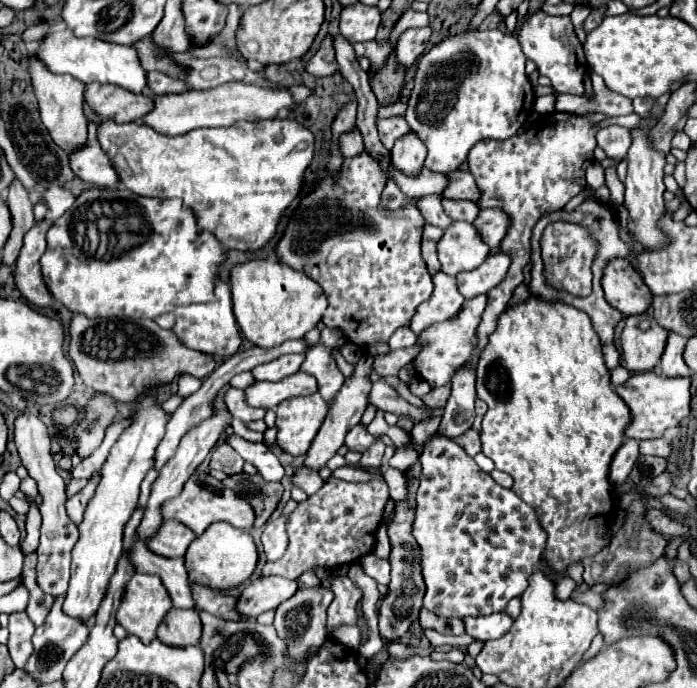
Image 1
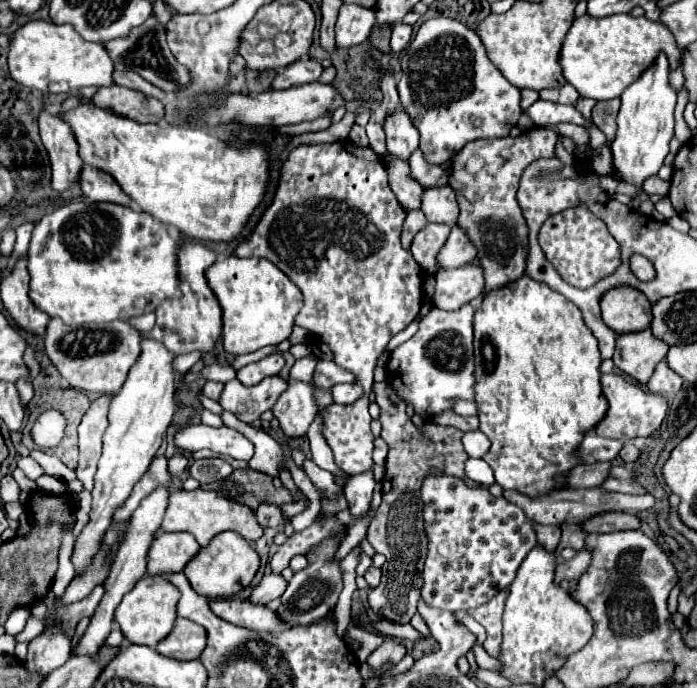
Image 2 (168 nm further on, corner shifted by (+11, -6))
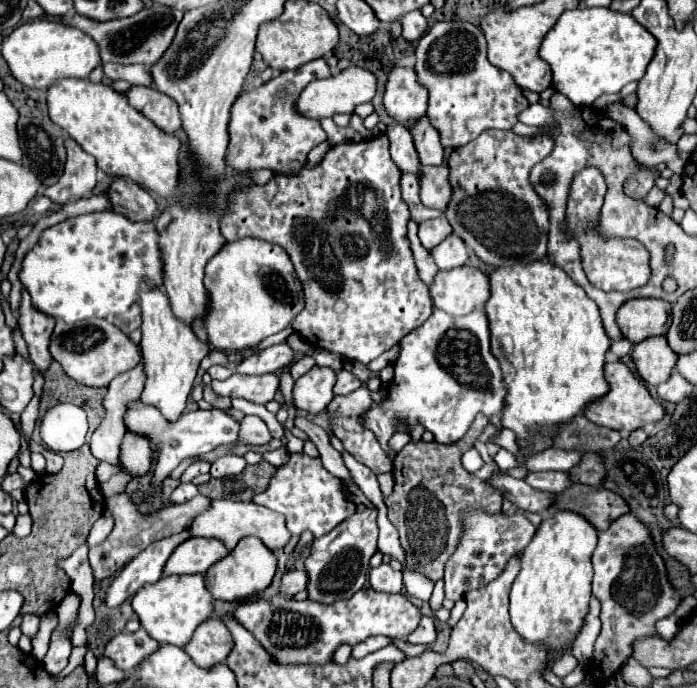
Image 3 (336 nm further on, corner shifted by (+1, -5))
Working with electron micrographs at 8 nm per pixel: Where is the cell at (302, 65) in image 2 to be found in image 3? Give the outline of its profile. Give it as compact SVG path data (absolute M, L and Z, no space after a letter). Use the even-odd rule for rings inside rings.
M323 58L307 62L301 68L285 70L277 78L271 78L269 82L245 90L235 100L235 106L231 108L231 120L229 120L229 148L227 148L227 164L235 168L237 172L247 170L259 170L269 168L275 174L297 174L303 164L305 156L311 148L327 140L325 130L321 128L319 120L311 120L307 116L297 114L295 102L303 88L317 78L327 78L329 66Z

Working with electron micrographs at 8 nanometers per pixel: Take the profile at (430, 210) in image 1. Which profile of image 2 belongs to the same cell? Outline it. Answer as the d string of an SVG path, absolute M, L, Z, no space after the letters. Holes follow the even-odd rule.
M385 155L385 161L389 161L389 185L391 191L395 193L397 201L401 203L401 207L405 211L413 211L413 209L421 209L421 191L423 187L409 175L409 163L393 157L393 155Z

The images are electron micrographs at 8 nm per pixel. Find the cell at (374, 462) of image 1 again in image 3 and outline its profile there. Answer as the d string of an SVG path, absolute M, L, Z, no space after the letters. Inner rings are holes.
M365 510L363 514L353 514L329 534L317 538L311 546L309 558L305 558L305 568L309 574L309 600L315 602L337 602L351 598L359 592L367 580L369 558L377 552L377 510Z

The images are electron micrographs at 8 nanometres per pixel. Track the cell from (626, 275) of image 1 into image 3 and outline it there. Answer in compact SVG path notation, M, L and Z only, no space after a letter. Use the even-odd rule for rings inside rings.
M635 298L625 302L617 312L617 324L623 336L637 344L651 336L663 336L669 328L671 304L655 298Z

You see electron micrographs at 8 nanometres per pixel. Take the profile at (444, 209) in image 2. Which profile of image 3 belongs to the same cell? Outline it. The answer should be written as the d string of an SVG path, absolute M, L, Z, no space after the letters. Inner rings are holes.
M425 166L423 178L419 178L419 196L427 208L437 208L445 212L451 200L451 184L447 180L447 166Z

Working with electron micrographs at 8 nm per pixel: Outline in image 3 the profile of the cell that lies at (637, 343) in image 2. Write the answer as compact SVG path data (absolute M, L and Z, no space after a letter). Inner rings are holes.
M653 336L639 342L631 354L639 376L651 384L659 386L669 380L671 370L677 362L677 354L669 348L665 336Z

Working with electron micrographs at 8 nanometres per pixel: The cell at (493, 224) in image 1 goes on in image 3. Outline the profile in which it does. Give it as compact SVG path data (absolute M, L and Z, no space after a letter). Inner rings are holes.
M459 236L445 238L439 246L435 246L435 250L429 250L429 254L435 260L439 270L451 270L451 268L463 266L465 260L469 258L465 242Z

